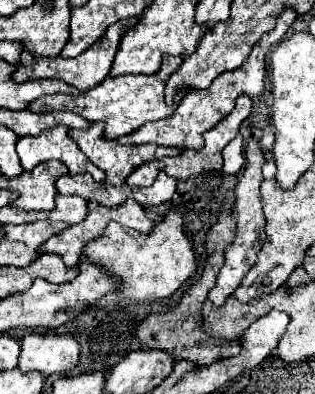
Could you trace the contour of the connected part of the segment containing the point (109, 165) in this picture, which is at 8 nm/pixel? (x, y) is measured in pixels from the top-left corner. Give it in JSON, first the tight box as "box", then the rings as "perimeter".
{"box":[70,124,184,186],"perimeter":[[[92,124],[88,130],[70,130],[70,138],[78,144],[78,148],[88,156],[90,162],[94,162],[102,172],[106,172],[106,180],[104,184],[110,186],[120,186],[126,182],[126,176],[138,168],[140,164],[144,164],[146,160],[154,160],[154,158],[162,158],[162,156],[178,156],[180,152],[184,152],[182,148],[166,148],[166,146],[158,146],[158,144],[118,144],[116,140],[106,140],[102,136],[102,124]]]}

